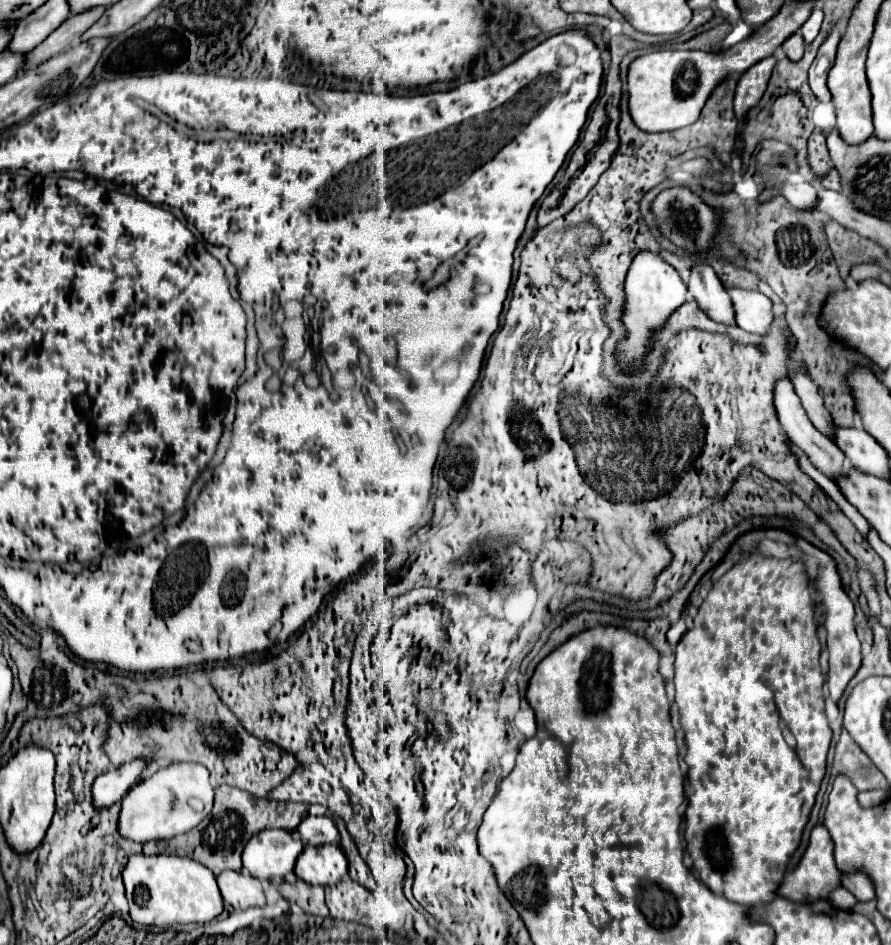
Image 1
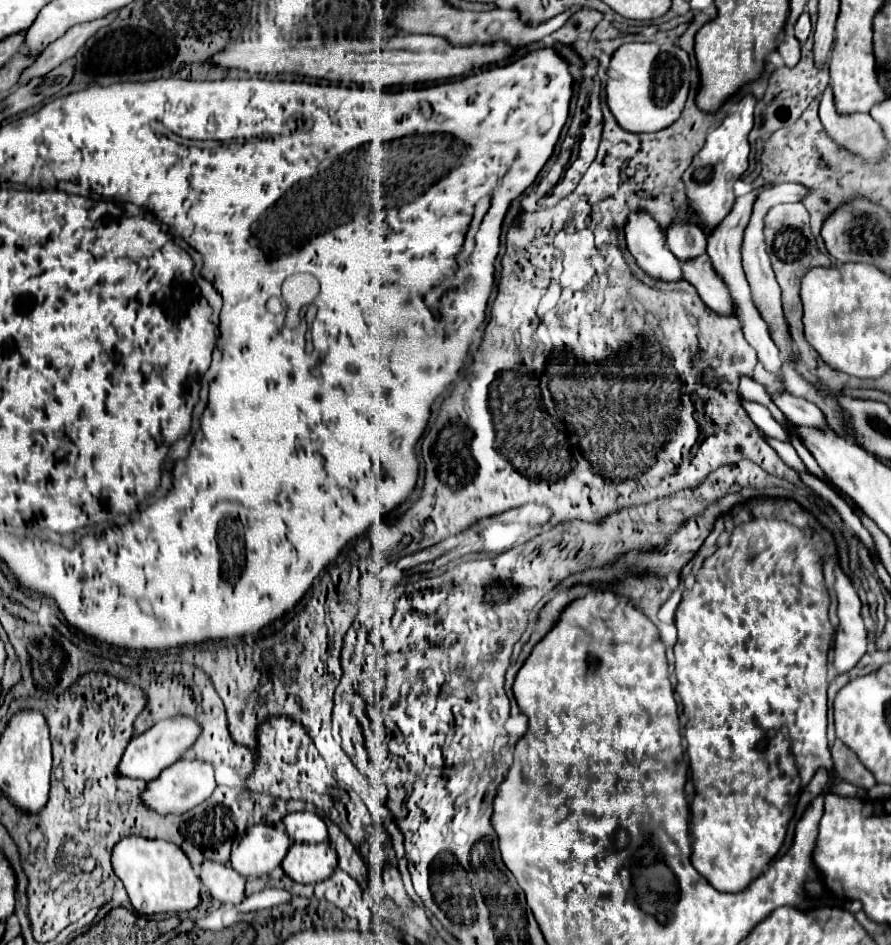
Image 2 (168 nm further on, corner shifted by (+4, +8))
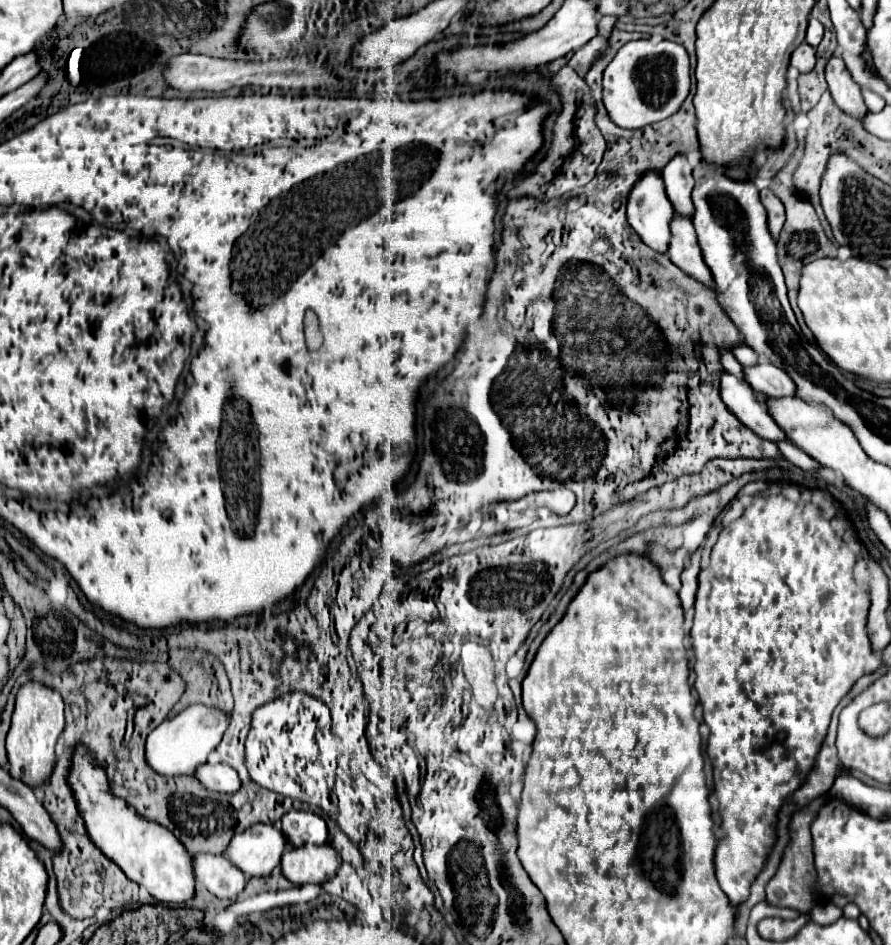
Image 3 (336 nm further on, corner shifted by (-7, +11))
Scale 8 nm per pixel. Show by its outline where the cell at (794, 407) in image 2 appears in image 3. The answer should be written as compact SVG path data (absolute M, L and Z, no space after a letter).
M770 363L742 365L742 373L754 391L760 391L768 397L792 397L792 395L796 395L796 385L786 375L786 371L782 371Z

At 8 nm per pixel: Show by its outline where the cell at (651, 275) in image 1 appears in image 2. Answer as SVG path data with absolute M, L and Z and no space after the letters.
M649 212L631 214L625 226L625 236L629 252L647 276L663 282L683 280L681 262L667 250L665 236Z

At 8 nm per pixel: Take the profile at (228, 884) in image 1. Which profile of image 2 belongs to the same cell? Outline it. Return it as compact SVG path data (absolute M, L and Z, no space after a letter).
M211 860L203 862L201 882L209 888L211 896L221 902L239 904L245 898L245 878L239 876L229 864L215 864Z

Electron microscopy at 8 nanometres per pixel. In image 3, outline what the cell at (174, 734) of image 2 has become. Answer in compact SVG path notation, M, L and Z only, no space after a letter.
M190 705L182 713L158 725L146 743L146 761L160 775L192 775L198 765L204 765L208 755L220 745L228 719L220 709L206 705Z

